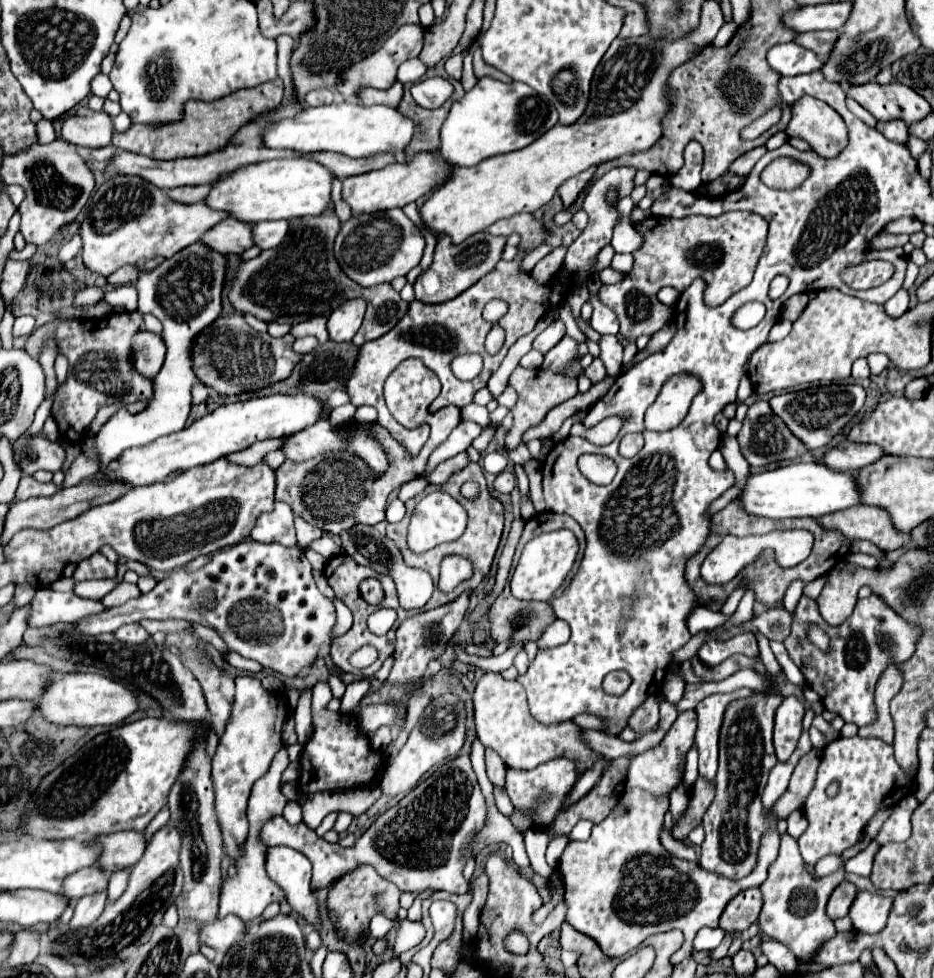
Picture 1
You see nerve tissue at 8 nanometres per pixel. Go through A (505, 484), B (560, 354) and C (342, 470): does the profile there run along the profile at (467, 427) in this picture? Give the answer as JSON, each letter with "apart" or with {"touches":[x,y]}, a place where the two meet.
{"A":"apart","B":"apart","C":{"touches":[438,446]}}

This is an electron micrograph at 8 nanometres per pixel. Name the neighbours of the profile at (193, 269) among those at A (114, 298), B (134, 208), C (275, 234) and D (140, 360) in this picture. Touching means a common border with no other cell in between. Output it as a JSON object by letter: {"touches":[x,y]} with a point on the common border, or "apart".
{"A":{"touches":[136,296]},"B":{"touches":[169,257]},"C":"apart","D":{"touches":[164,356]}}

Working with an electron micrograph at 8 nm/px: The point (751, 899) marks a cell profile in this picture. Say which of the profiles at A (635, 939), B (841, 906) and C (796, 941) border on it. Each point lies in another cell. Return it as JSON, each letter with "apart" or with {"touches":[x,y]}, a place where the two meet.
{"A":{"touches":[732,900]},"B":"apart","C":{"touches":[763,904]}}

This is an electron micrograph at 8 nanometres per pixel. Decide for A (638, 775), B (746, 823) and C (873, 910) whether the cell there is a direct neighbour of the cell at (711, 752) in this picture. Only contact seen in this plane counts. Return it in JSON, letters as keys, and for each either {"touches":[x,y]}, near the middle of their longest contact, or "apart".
{"A":{"touches":[696,725]},"B":{"touches":[721,729]},"C":"apart"}

